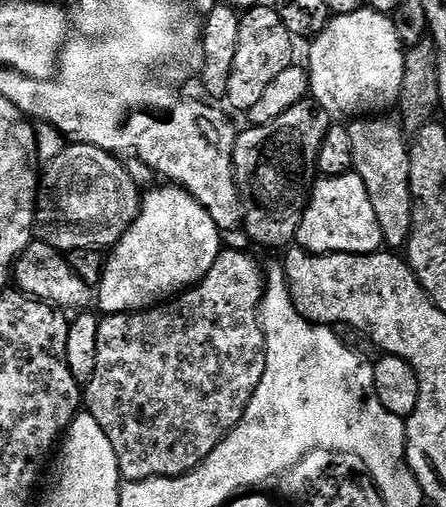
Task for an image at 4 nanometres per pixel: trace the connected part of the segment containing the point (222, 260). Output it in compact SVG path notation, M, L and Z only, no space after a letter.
M226 248L202 281L180 295L139 313L110 313L100 318L99 359L95 375L84 386L83 405L111 439L125 481L182 477L199 467L243 419L265 370L260 318L265 286L265 274L255 258Z

